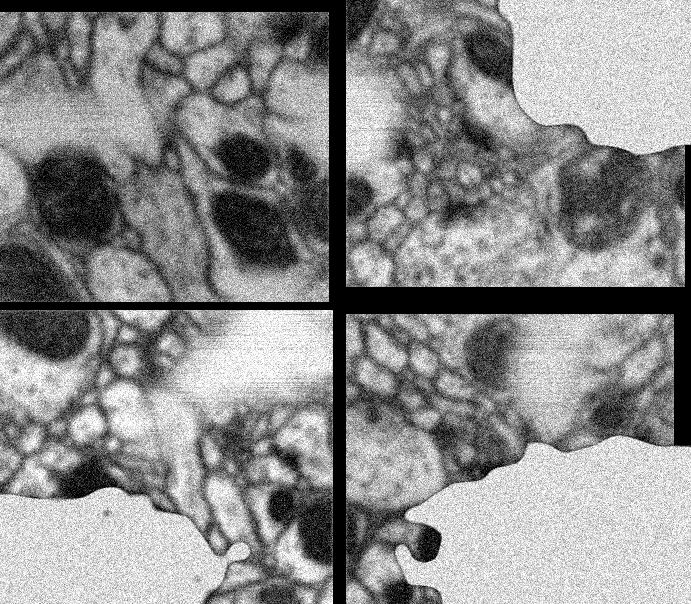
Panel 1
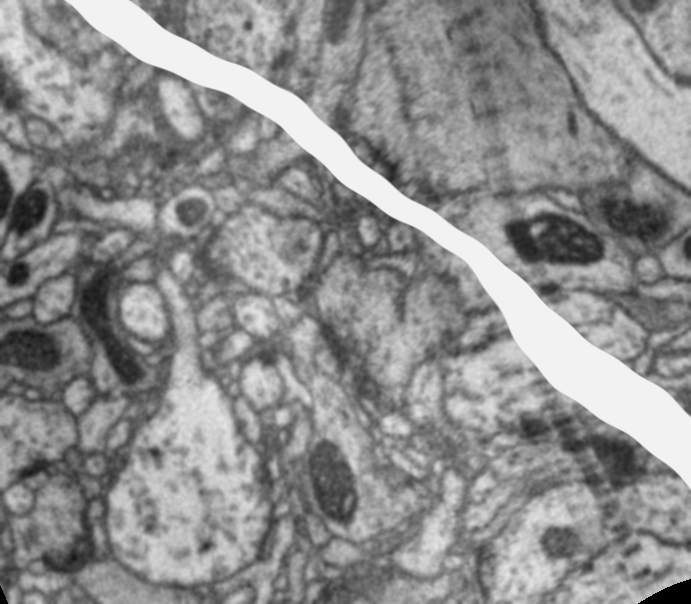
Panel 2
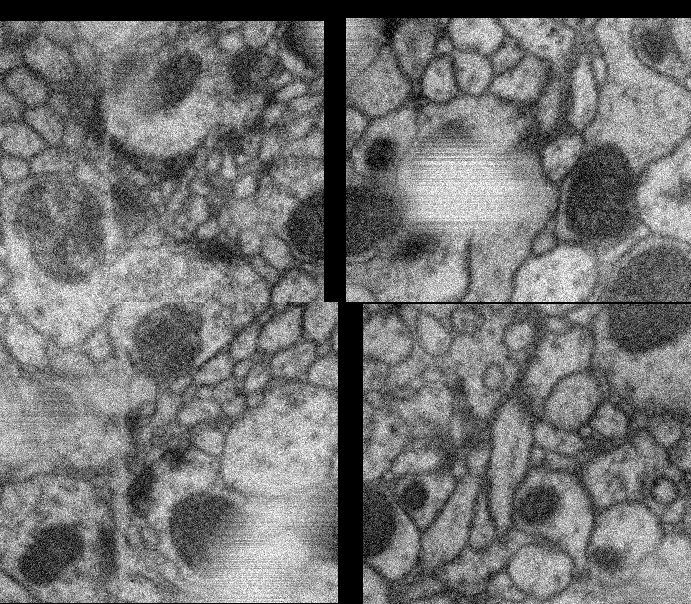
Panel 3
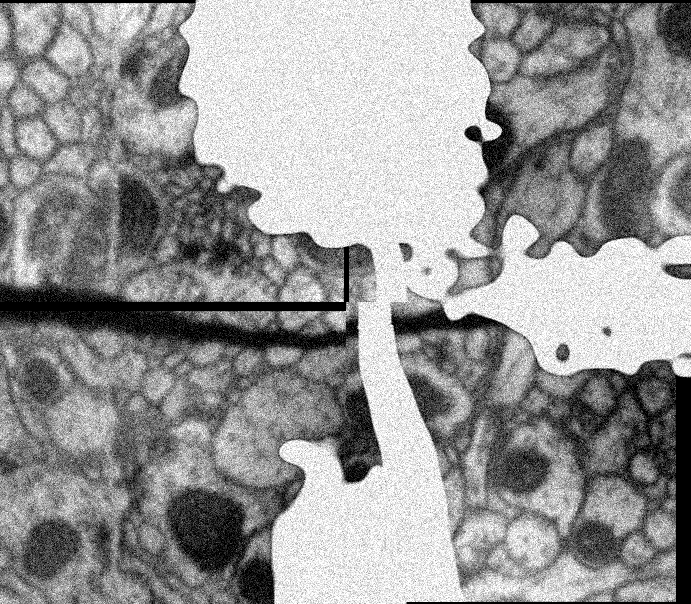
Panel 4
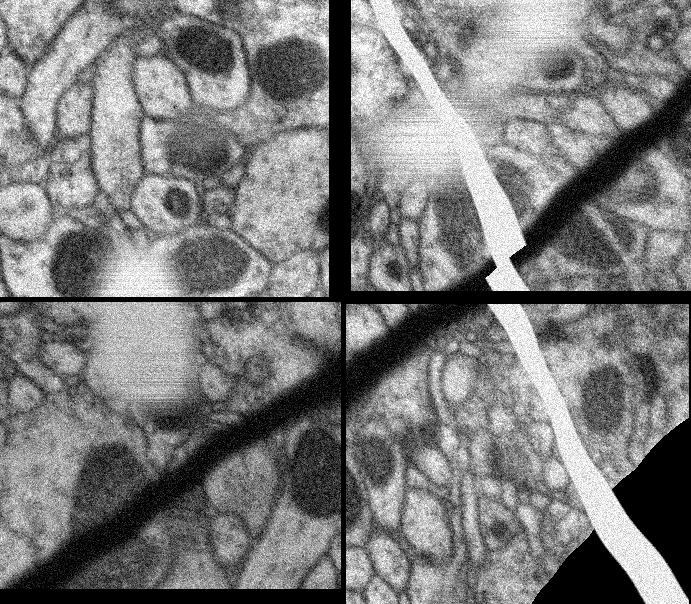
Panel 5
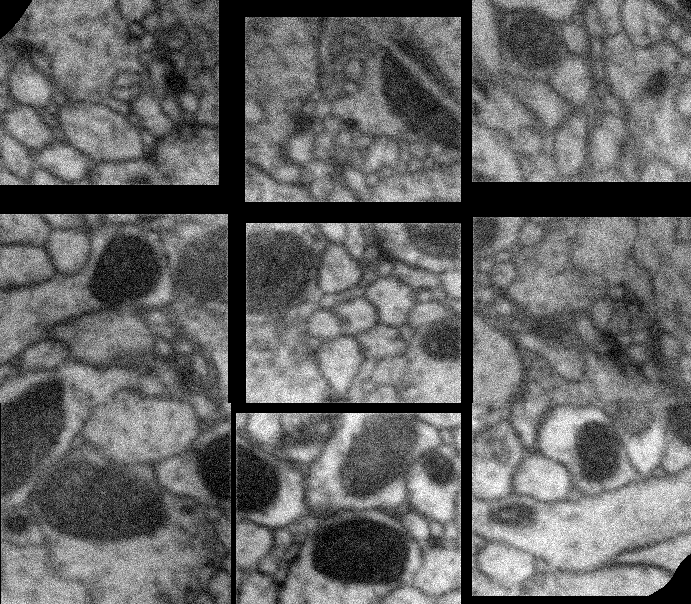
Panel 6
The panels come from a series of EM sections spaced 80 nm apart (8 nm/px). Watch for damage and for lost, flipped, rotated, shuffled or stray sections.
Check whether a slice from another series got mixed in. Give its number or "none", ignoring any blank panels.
2

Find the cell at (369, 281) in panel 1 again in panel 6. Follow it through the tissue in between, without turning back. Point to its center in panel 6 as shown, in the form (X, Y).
(337, 272)

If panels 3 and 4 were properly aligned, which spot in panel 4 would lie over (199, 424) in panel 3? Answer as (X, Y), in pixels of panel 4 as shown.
(183, 413)

